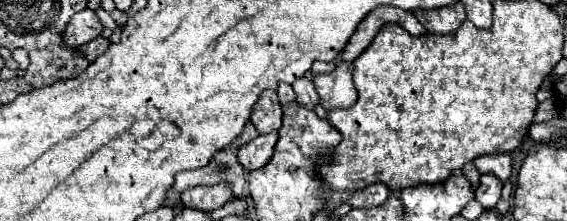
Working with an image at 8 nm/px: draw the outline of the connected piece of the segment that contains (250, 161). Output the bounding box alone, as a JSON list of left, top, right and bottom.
[239,132,277,170]

